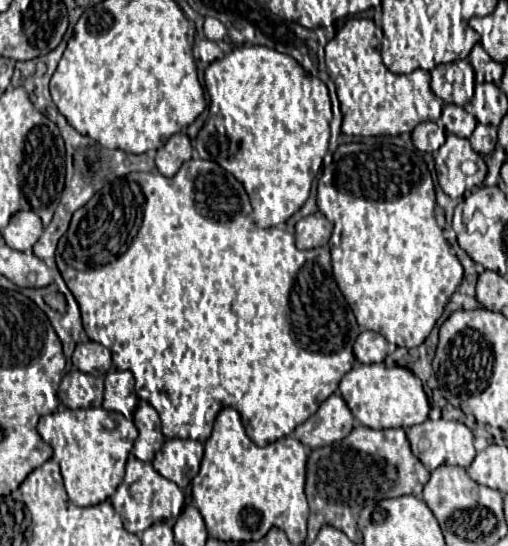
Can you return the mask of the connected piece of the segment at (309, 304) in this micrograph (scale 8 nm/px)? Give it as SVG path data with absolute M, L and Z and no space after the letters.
M188 160L172 178L166 178L156 170L130 172L128 176L106 184L74 212L68 232L58 242L56 264L66 286L78 302L86 334L90 340L106 344L106 348L112 352L116 369L129 370L134 374L136 394L156 408L166 438L190 438L204 444L210 438L210 428L214 426L218 412L222 408L234 408L240 412L248 436L258 446L268 446L284 436L290 436L296 426L314 416L320 404L336 392L340 378L350 372L356 362L352 352L356 336L350 336L346 304L332 276L330 250L322 246L302 252L296 248L295 235L287 229L286 223L266 230L258 228L252 220L252 206L244 186L212 160Z

